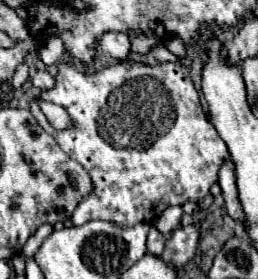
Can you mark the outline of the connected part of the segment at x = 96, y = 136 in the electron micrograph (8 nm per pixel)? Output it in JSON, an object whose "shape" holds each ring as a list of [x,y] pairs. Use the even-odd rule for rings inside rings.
{"shape":[[[60,61],[60,63],[58,63],[58,75],[56,75],[56,87],[50,89],[50,91],[42,91],[42,93],[40,93],[40,99],[50,101],[50,103],[60,105],[60,107],[66,109],[66,113],[68,113],[68,117],[70,117],[70,121],[72,121],[72,127],[68,127],[68,129],[54,129],[54,127],[48,123],[48,119],[44,117],[44,113],[40,111],[38,101],[32,101],[32,105],[30,105],[30,111],[32,111],[32,115],[36,117],[36,121],[40,123],[40,127],[42,127],[46,133],[50,133],[50,135],[58,141],[58,145],[64,149],[64,153],[68,153],[72,159],[76,159],[76,161],[88,171],[88,175],[90,175],[90,179],[92,179],[92,185],[94,185],[92,193],[88,193],[88,195],[78,203],[78,207],[74,209],[74,213],[72,213],[72,217],[70,217],[72,223],[74,223],[76,227],[78,227],[78,225],[84,225],[86,221],[92,221],[92,219],[116,221],[118,225],[132,227],[132,225],[136,225],[138,221],[150,221],[154,215],[158,215],[158,213],[160,213],[164,207],[168,207],[168,205],[184,205],[186,201],[202,201],[202,199],[208,195],[210,185],[218,181],[218,169],[220,169],[222,161],[224,161],[226,157],[230,157],[226,143],[220,139],[220,135],[216,133],[214,125],[208,121],[204,109],[200,107],[198,91],[196,91],[196,87],[192,85],[190,73],[188,73],[188,69],[186,69],[182,63],[144,65],[144,63],[120,61],[120,63],[110,65],[110,67],[104,67],[104,69],[100,69],[100,71],[94,71],[94,69],[90,71],[90,69],[84,67],[84,65]]]}

